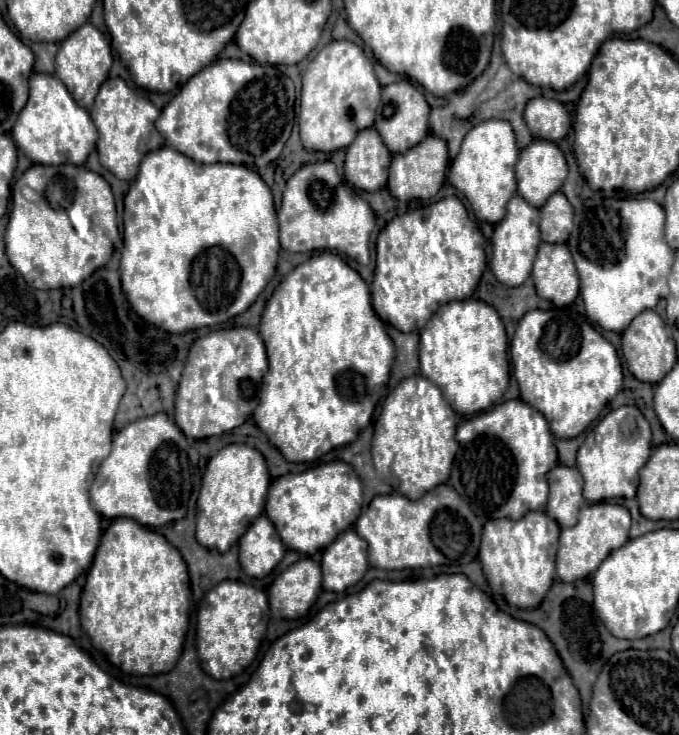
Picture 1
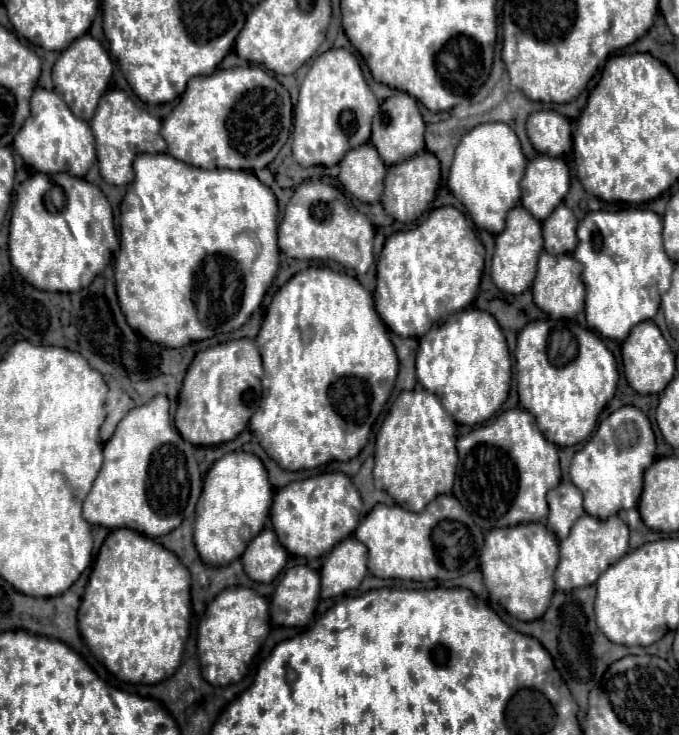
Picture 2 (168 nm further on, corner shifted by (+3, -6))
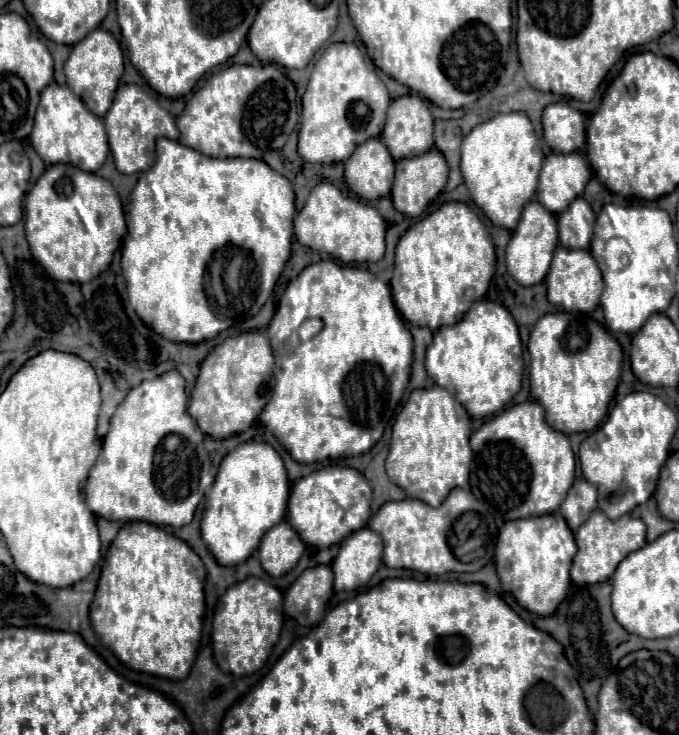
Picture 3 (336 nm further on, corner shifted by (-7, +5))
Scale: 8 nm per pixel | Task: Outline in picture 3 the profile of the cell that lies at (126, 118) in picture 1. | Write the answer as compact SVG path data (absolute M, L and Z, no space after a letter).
M120 85L114 103L104 115L110 151L114 155L114 165L120 173L140 173L148 171L154 161L154 143L158 137L178 139L178 129L174 117L160 107L140 85Z

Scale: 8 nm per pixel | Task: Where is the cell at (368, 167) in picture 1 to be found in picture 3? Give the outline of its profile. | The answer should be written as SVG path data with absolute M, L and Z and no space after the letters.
M368 139L358 145L346 161L346 185L362 199L378 199L390 195L394 181L394 159L380 139Z

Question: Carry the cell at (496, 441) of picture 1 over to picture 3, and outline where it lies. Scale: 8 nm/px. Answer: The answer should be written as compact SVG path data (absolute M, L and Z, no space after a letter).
M536 401L512 405L488 419L472 433L470 445L474 451L470 489L502 519L552 513L572 487L576 459L570 441L544 421L544 409Z

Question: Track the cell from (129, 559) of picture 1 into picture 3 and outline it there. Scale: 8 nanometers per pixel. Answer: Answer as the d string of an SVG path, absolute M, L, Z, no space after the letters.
M130 521L122 525L108 549L96 597L90 607L92 627L100 641L112 649L126 667L166 679L184 679L198 652L204 613L204 577L204 563L188 547L188 543L170 535L163 527L144 521Z

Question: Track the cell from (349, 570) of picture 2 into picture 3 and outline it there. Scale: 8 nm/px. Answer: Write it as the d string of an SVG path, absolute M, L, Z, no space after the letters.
M362 527L340 543L340 551L332 561L334 589L352 591L370 581L382 563L382 541L370 527Z

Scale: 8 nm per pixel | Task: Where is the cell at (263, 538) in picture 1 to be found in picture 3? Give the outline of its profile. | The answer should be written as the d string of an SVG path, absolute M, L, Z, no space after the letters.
M286 521L274 525L262 537L258 547L260 563L264 571L272 577L280 577L286 571L290 571L298 563L302 553L304 553L304 543Z

